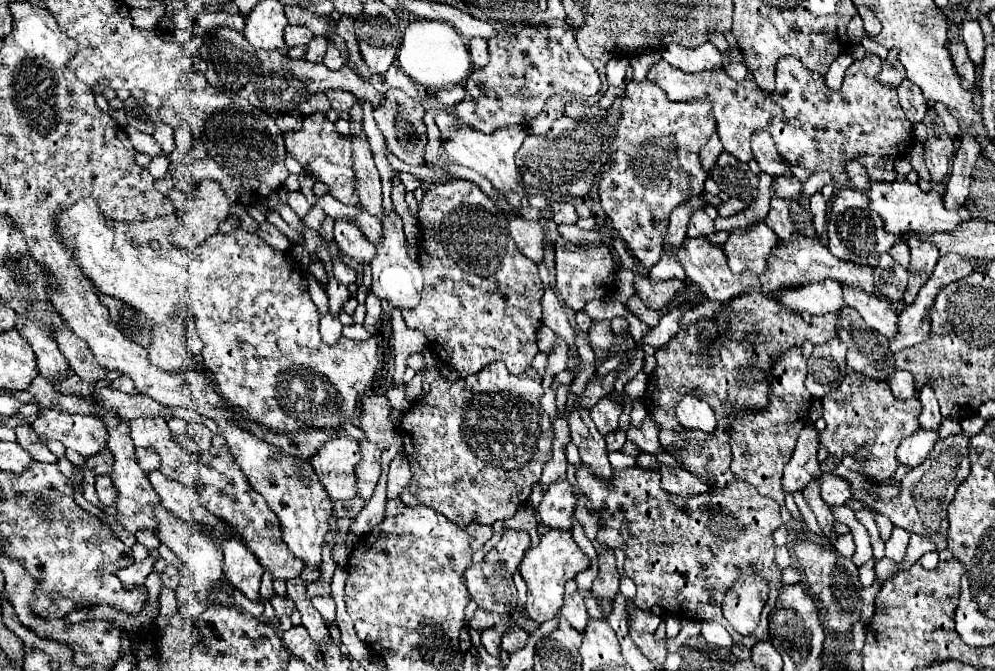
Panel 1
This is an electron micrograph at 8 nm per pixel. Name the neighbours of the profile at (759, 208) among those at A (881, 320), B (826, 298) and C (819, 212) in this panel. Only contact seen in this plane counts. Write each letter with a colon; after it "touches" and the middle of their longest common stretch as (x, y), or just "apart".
A: apart
B: apart
C: apart

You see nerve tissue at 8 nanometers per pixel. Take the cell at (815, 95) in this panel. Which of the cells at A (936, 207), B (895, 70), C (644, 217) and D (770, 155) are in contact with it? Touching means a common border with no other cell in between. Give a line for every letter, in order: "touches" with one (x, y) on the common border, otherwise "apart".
A: touches (883, 181)
B: touches (881, 82)
C: touches (685, 101)
D: touches (772, 140)

